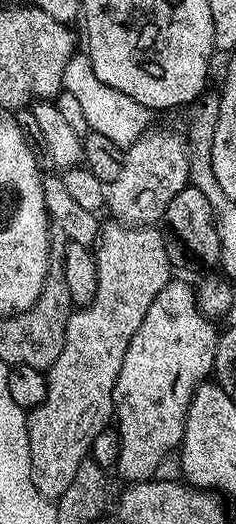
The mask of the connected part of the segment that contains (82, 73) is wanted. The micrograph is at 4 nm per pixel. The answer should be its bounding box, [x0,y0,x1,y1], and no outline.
[63,52,151,147]

